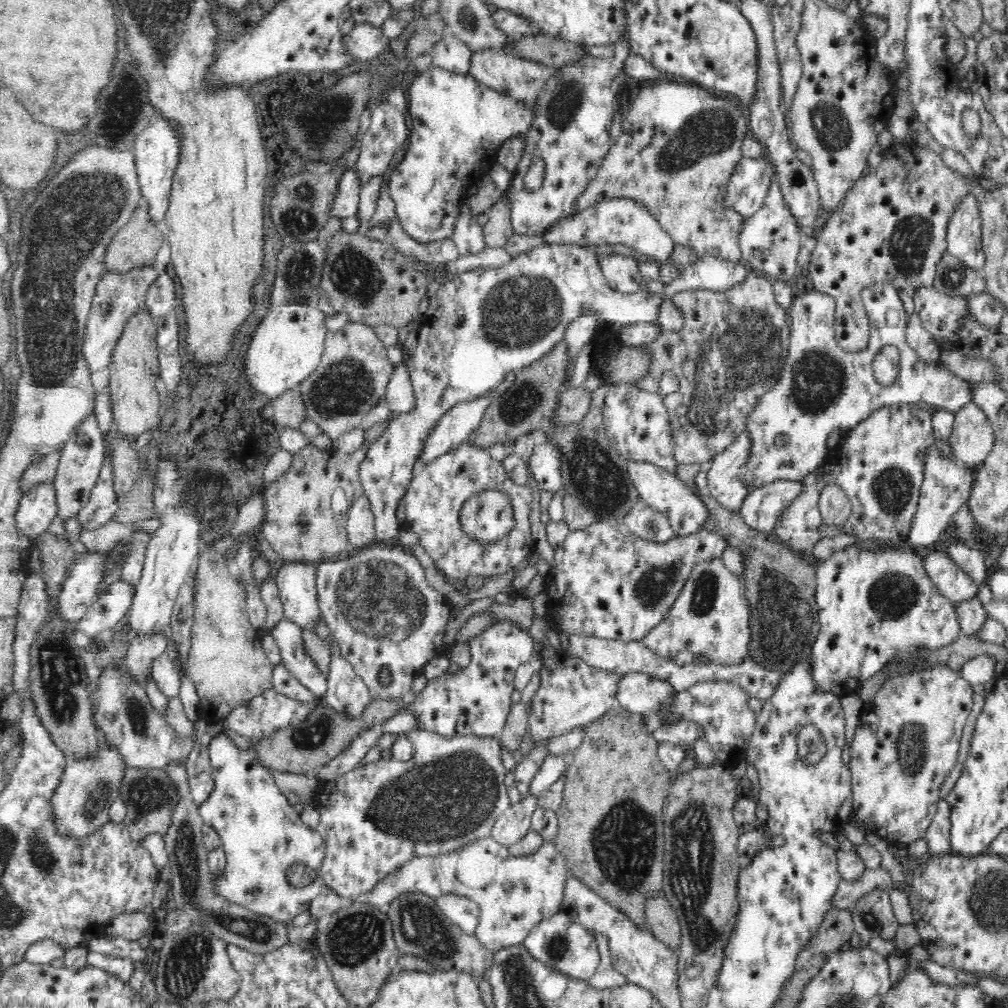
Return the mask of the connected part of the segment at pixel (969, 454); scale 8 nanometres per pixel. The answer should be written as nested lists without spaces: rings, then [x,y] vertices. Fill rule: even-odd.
[[[972,402],[955,412],[949,445],[958,463],[975,470],[988,457],[994,442],[992,424],[979,404]]]

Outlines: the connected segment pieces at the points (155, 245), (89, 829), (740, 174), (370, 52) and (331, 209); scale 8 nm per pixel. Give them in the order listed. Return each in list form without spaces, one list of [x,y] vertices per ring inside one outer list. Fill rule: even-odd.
[[[145,204],[138,205],[104,252],[101,278],[150,267],[162,241],[157,228],[148,220]]]
[[[104,747],[96,760],[84,759],[65,767],[50,796],[50,828],[60,839],[84,844],[90,835],[102,830],[110,821],[109,809],[116,799],[124,764],[118,755]]]
[[[766,155],[758,158],[744,158],[738,163],[729,184],[729,204],[750,218],[762,204],[770,174],[775,167]]]
[[[357,23],[355,27],[341,35],[341,46],[352,58],[352,62],[366,62],[387,50],[388,38],[380,27],[367,23]]]
[[[348,170],[341,175],[338,182],[335,182],[332,198],[326,206],[326,220],[329,220],[329,218],[336,220],[336,218],[354,217],[358,198],[356,175],[354,175],[354,170]]]

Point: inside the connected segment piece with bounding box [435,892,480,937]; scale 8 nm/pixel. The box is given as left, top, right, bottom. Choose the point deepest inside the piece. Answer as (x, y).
(463, 912)

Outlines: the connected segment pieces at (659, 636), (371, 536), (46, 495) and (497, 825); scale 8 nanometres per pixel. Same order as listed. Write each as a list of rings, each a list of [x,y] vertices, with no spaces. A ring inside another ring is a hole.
[[[715,557],[710,561],[699,561],[694,564],[678,598],[666,612],[666,617],[663,617],[662,622],[650,630],[641,641],[646,650],[660,659],[673,659],[678,652],[688,650],[693,654],[708,654],[710,660],[729,666],[740,664],[751,650],[753,632],[749,623],[749,607],[744,599],[740,582],[728,571],[721,558]]]
[[[356,497],[348,511],[347,531],[351,550],[369,546],[376,541],[375,516],[368,497]]]
[[[40,483],[21,492],[14,514],[15,525],[22,536],[32,539],[44,533],[57,514],[57,501],[52,484]]]
[[[526,795],[515,804],[510,804],[493,824],[493,839],[507,846],[519,841],[530,830],[531,816],[536,807],[534,797],[530,795]]]

